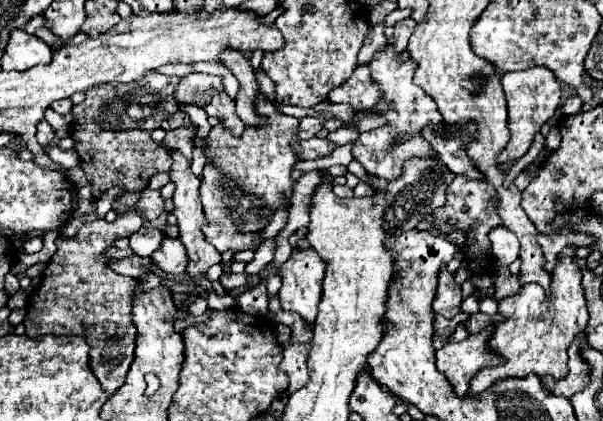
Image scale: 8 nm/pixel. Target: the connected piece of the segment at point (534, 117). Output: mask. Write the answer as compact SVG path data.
M529 68L523 72L505 72L501 76L501 86L503 86L503 92L507 98L507 110L509 110L507 126L511 132L511 140L505 146L505 150L497 156L497 162L507 164L513 160L519 160L529 150L539 128L555 114L555 110L559 108L561 88L559 88L557 78L553 76L553 72L547 68Z

